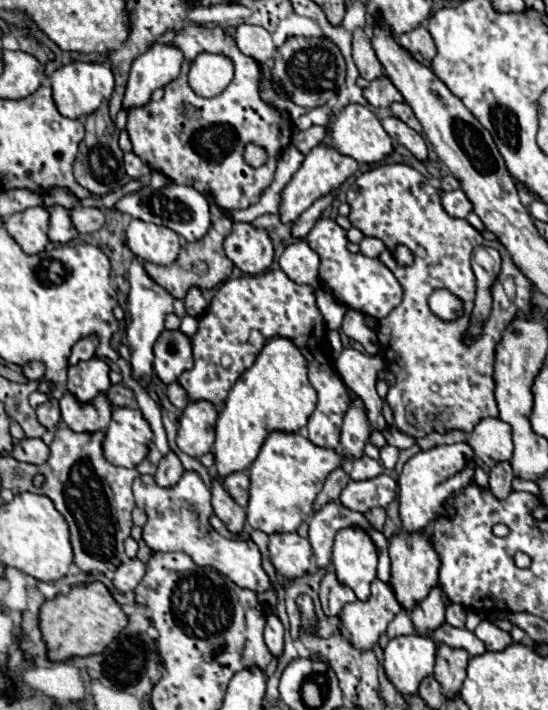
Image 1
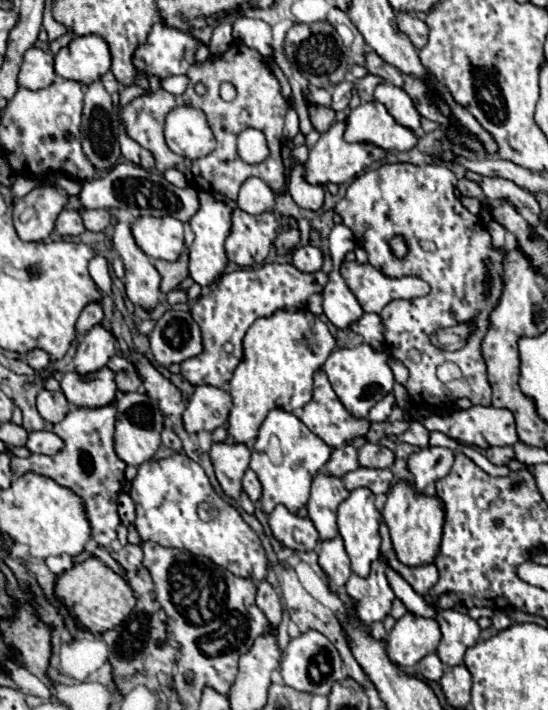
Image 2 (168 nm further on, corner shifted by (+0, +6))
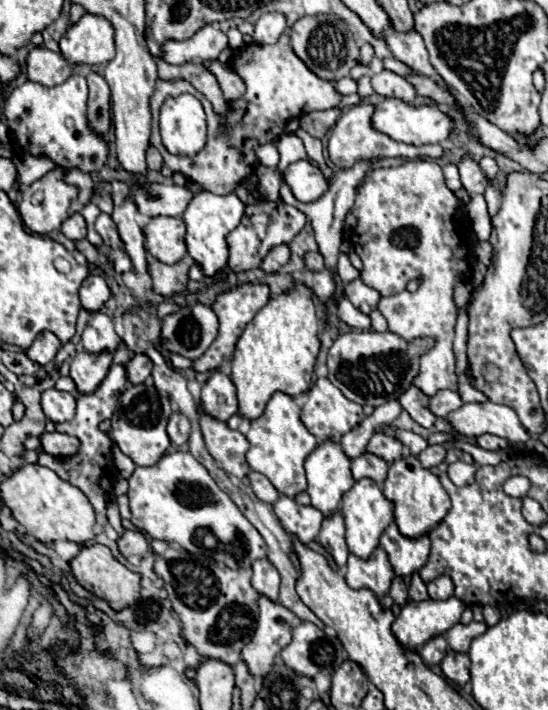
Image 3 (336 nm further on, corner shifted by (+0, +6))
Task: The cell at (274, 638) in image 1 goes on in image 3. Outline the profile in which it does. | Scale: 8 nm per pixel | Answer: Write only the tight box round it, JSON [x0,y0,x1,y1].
[252,558,280,602]

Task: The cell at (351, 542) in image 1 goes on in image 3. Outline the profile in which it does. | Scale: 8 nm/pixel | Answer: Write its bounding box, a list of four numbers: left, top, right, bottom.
[340,480,394,560]

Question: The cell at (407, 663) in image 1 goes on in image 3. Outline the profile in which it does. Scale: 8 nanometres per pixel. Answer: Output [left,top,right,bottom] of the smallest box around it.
[392,596,466,652]

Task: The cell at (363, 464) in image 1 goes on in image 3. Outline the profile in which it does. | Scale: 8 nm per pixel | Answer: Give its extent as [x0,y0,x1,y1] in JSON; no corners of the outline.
[366,432,402,462]

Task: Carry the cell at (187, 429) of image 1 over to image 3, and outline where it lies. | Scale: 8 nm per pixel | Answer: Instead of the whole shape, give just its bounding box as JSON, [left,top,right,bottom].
[198,370,238,422]

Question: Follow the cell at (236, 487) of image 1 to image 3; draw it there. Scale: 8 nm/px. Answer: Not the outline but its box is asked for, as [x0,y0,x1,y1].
[248,472,278,504]

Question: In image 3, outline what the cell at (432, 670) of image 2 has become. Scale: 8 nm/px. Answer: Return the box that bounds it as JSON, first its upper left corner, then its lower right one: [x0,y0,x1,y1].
[418,636,448,666]

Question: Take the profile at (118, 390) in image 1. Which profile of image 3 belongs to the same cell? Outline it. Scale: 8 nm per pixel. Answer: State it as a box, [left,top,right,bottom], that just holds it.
[126,354,152,384]

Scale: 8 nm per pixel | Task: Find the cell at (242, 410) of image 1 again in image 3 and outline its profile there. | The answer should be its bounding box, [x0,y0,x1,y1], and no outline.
[232,284,320,420]

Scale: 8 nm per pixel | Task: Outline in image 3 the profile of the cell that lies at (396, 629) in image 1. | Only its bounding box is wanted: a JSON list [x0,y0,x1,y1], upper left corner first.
[390,578,408,608]

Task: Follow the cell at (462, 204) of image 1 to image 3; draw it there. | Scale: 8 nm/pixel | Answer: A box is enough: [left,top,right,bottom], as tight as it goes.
[458,156,488,196]

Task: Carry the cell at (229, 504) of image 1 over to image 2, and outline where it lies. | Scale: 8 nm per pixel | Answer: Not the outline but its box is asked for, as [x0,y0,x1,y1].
[210,442,250,498]

